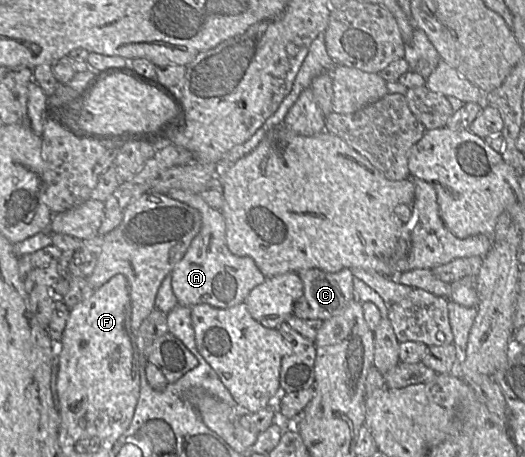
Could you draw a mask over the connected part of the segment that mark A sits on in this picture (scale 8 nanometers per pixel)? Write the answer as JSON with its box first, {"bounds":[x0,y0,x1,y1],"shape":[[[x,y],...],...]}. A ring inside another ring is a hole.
{"bounds":[167,189,267,309],"shape":[[[173,189],[167,195],[197,209],[202,219],[199,233],[171,272],[171,286],[178,304],[189,307],[208,304],[227,309],[243,303],[252,289],[267,278],[251,257],[236,256],[229,250],[226,243],[226,223],[221,211],[210,207],[199,194]]]}

